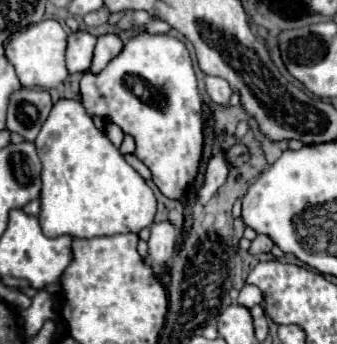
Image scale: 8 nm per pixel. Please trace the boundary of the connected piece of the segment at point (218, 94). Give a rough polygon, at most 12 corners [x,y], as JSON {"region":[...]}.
{"region":[[205,76],[205,88],[215,104],[227,104],[233,94],[217,76]]}

